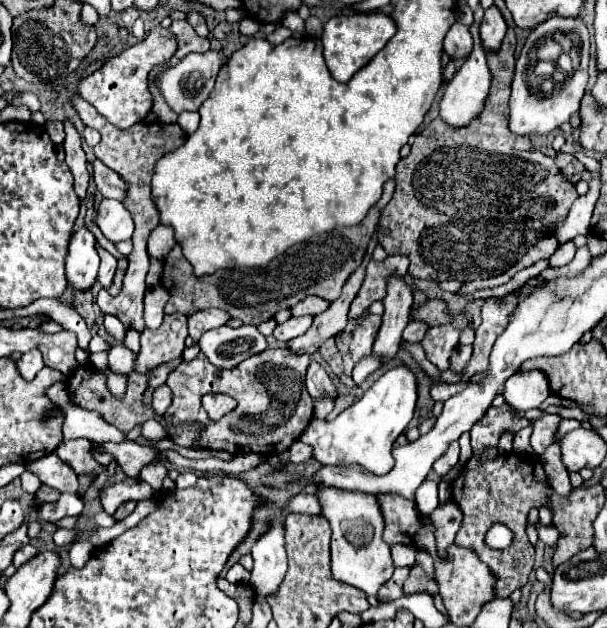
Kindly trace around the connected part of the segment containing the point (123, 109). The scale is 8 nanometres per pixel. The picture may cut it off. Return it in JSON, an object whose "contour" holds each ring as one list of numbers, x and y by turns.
{"contour":[[156,26,150,30,150,34,134,44,132,48,126,48,122,54,106,60,96,72,92,72,90,76,86,76,80,82,80,96,84,100,88,100,110,124,118,126,118,128,130,128,136,122,144,120,146,114,152,108,152,96,148,92,148,84,146,84,146,76,148,72,156,66,162,64,166,60,170,60,170,56,176,52,176,38,170,30]]}

